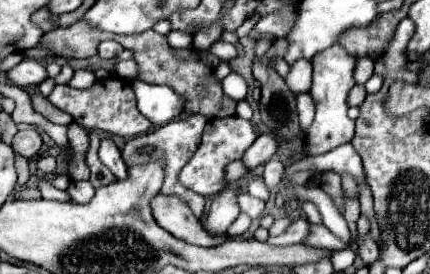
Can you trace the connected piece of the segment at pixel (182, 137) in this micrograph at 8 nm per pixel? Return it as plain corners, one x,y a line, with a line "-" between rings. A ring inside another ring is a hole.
187,115
187,117
183,117
183,119
175,119
175,121
171,121
171,123
163,125
163,127
159,127
159,129
153,129
153,131
149,131
147,135
137,135
137,137
129,139
129,141
125,143
125,147
123,147
123,151
121,151
121,157
125,159
125,165
127,165
127,167
129,167
129,165
135,165
135,163
147,163
149,159
161,159
161,161
165,163
165,165
163,165
163,169
165,169
165,181
163,181
161,193
163,193
163,195
177,195
177,197
181,197
181,199
189,205
189,209
193,211
193,215
199,217
199,219
205,215
205,197
203,197
203,195
197,195
197,193
193,193
193,191
189,191
189,189
183,187
183,185
179,185
177,175
179,175
183,163
187,163
187,161
193,157
193,153
197,151
197,147
199,147
199,143
201,143
201,133
203,133
205,123
207,123
207,119
205,119
203,115
-
143,145
153,145
153,147
155,147
155,153
153,153
151,157
147,157
147,159
145,159
143,155
137,155
137,149
143,147

